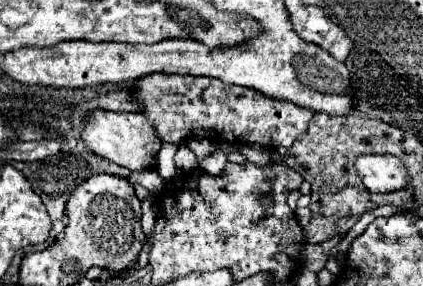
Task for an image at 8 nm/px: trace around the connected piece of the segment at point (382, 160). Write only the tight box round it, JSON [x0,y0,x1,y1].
[355,154,407,193]

